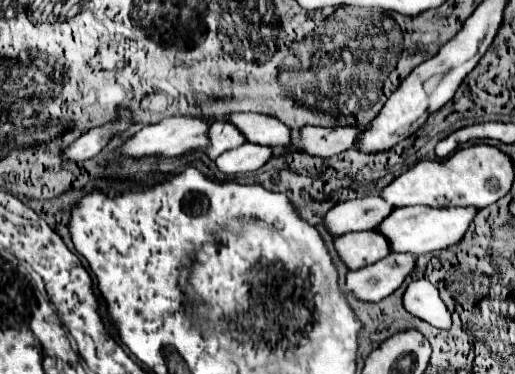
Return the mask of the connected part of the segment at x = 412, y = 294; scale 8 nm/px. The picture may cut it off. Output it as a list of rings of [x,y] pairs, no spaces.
[[[426,278],[410,282],[402,296],[402,302],[404,302],[404,308],[412,316],[416,316],[436,328],[448,330],[452,324],[450,312],[444,306],[444,302],[440,300],[436,286],[430,284]]]

